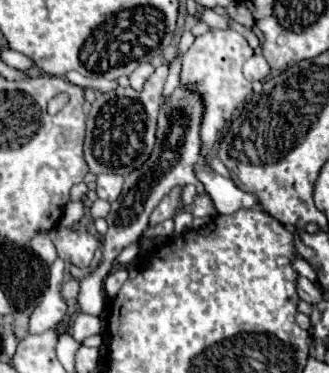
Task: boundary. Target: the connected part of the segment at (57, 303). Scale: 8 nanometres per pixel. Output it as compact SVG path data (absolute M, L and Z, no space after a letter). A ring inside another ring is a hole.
M57 258L50 267L48 285L41 294L41 302L31 314L29 320L31 334L41 334L49 328L57 328L59 322L67 316L67 302L61 296L63 270L65 270L65 262Z

